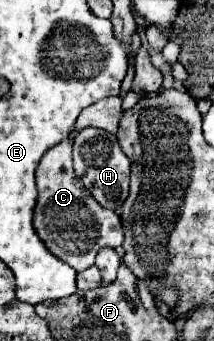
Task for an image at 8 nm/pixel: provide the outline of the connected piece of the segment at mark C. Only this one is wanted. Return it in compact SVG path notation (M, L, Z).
M71 139L61 141L49 149L37 165L35 183L39 195L33 225L45 247L61 261L67 261L77 273L81 273L95 263L95 255L101 247L121 247L123 231L119 215L113 209L99 205L95 197L83 187L81 179L73 173L71 143Z

